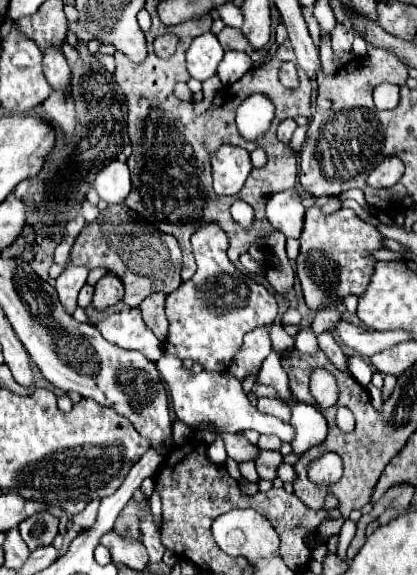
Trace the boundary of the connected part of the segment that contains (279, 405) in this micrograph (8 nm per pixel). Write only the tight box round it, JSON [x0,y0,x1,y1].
[257,398,291,422]

